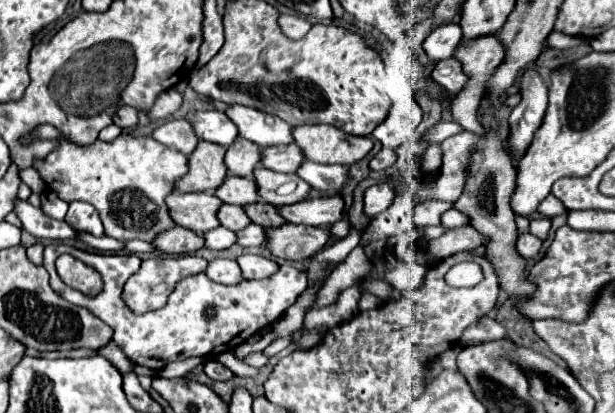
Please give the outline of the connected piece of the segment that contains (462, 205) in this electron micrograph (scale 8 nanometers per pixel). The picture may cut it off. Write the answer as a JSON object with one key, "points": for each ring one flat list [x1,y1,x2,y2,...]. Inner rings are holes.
{"points":[[492,132,488,138,482,138,478,142,478,150,474,152,474,158,470,160,468,166,468,178,466,178,466,186,464,186,464,194,462,198,454,204,456,210,468,214,472,220,472,226,488,236,488,244,486,244,486,252,488,252,488,260,492,262,498,278,500,278,500,286,512,296,512,300,518,300,522,296,530,296,530,292,534,292,534,288,528,282,528,276,524,272,526,260,516,254,516,238,518,238,518,230,514,224,514,212,510,208,510,196,514,192,516,184,516,170,510,164,510,158,506,154,506,150,502,148,500,138]]}

